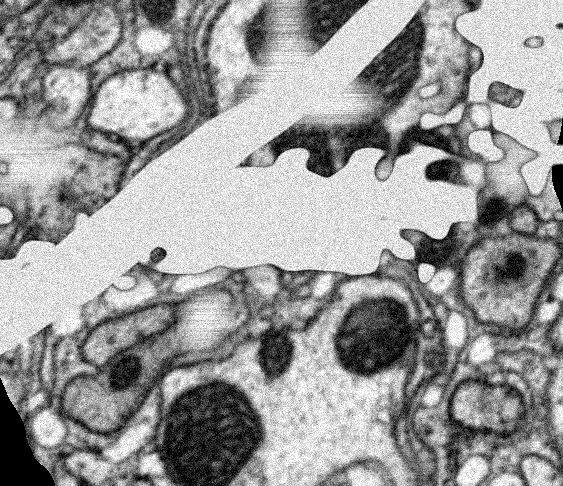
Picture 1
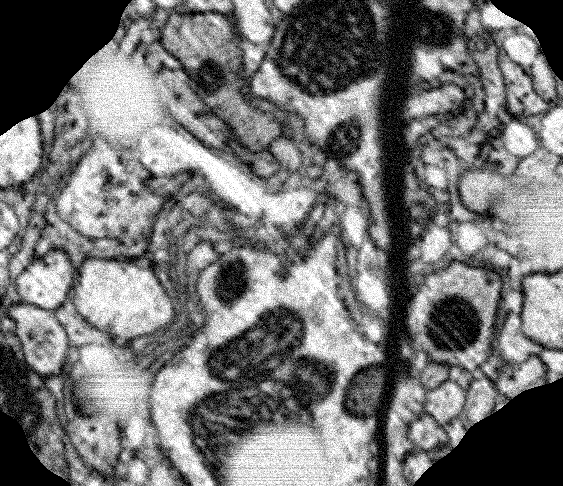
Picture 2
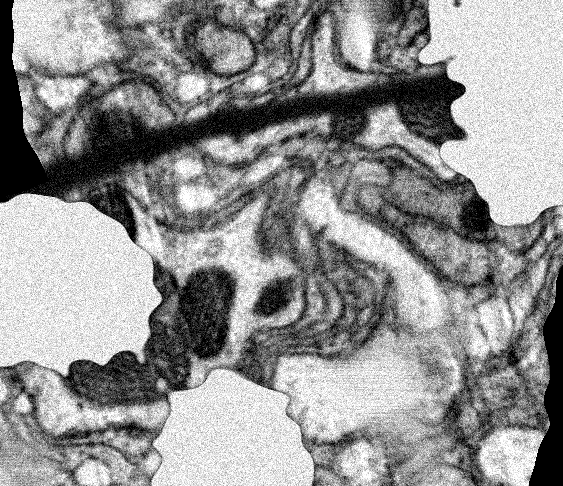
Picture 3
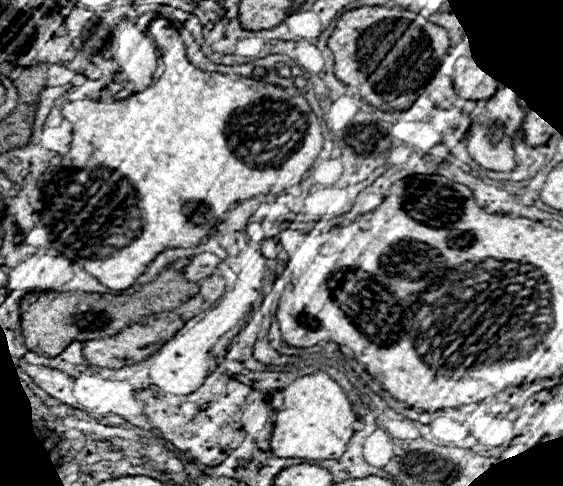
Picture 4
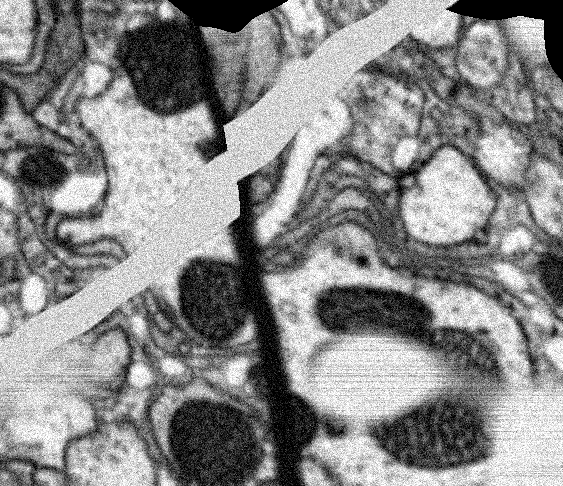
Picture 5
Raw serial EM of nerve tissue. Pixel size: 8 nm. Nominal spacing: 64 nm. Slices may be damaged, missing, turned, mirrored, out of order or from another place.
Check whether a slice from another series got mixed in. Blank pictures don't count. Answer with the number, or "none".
none

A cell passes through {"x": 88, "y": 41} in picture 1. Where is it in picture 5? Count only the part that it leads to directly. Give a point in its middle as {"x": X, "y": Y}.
{"x": 550, "y": 194}

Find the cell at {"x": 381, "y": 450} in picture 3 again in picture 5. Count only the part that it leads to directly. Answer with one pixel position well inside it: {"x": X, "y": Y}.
{"x": 502, "y": 156}

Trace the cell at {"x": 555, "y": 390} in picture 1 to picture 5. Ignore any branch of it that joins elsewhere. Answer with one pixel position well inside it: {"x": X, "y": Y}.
{"x": 46, "y": 414}

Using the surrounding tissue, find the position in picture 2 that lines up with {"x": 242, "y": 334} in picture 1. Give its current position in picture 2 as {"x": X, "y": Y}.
{"x": 304, "y": 143}

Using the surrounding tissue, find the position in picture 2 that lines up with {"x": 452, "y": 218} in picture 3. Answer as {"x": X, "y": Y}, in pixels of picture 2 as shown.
{"x": 217, "y": 102}

